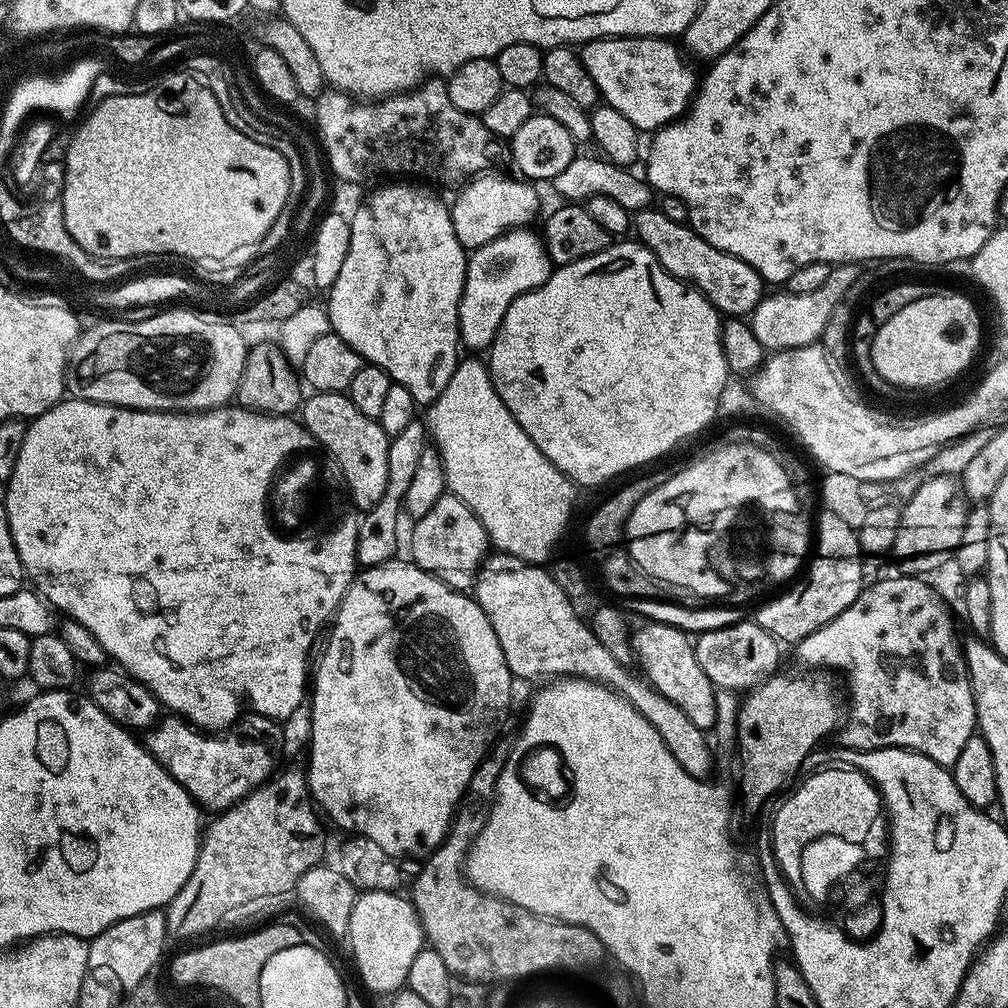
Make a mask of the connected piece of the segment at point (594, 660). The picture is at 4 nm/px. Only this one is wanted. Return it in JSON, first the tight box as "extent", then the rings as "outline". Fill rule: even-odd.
{"extent":[474,551,712,781],"outline":[[[493,551],[484,557],[480,573],[476,576],[474,599],[490,618],[494,634],[498,634],[498,646],[506,658],[506,666],[517,681],[540,680],[551,682],[557,678],[593,680],[624,696],[658,730],[666,750],[674,754],[678,766],[696,780],[707,781],[712,772],[712,748],[708,745],[705,729],[694,726],[679,706],[652,687],[647,679],[631,676],[629,669],[620,664],[602,642],[593,634],[591,627],[576,613],[577,605],[554,582],[547,567],[512,556],[508,552]]]}

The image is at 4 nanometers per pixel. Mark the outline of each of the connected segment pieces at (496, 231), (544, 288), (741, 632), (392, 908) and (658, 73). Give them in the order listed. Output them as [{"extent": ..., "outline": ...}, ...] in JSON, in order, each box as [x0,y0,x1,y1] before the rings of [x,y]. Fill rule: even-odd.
[{"extent":[450,170,540,250],"outline":[[[489,170],[472,177],[459,189],[456,201],[451,201],[450,211],[454,222],[454,234],[465,250],[475,250],[494,242],[502,234],[513,228],[528,228],[531,220],[540,212],[540,196],[536,193],[537,185],[524,178],[512,176],[495,176]]]},{"extent":[486,242,730,488],"outline":[[[613,242],[606,250],[593,256],[582,258],[578,262],[561,264],[549,276],[546,283],[532,288],[522,294],[506,310],[506,318],[502,318],[502,326],[494,338],[491,348],[486,352],[488,372],[492,375],[494,386],[512,417],[526,430],[526,434],[550,458],[562,474],[572,479],[577,486],[592,488],[595,484],[604,484],[631,468],[640,468],[651,460],[667,454],[671,448],[676,448],[687,436],[696,436],[712,419],[718,416],[718,398],[722,388],[730,378],[726,354],[722,346],[721,313],[716,307],[691,284],[685,284],[674,274],[670,274],[658,262],[658,258],[645,244],[619,244]]]},{"extent":[694,618,781,693],"outline":[[[743,618],[725,628],[699,633],[695,637],[694,647],[698,666],[702,666],[702,670],[706,670],[706,678],[710,678],[710,682],[723,691],[725,688],[728,692],[747,693],[775,676],[781,667],[781,645],[752,618]]]},{"extent":[346,891,426,994],"outline":[[[361,891],[354,902],[354,910],[350,910],[350,926],[348,927],[346,943],[352,947],[352,956],[356,959],[356,972],[360,975],[361,982],[372,992],[395,994],[405,987],[414,958],[418,958],[418,954],[426,946],[424,931],[411,899],[407,895],[402,895],[399,891]]]},{"extent":[579,36,698,134],"outline":[[[609,36],[603,40],[587,41],[579,49],[582,62],[586,70],[590,70],[590,78],[594,78],[603,103],[614,106],[614,110],[619,110],[621,114],[626,114],[626,118],[630,118],[630,122],[634,122],[634,126],[644,134],[655,133],[664,125],[680,119],[696,94],[698,72],[696,76],[695,70],[687,64],[689,61],[685,53],[672,44],[675,43],[663,36]]]}]

